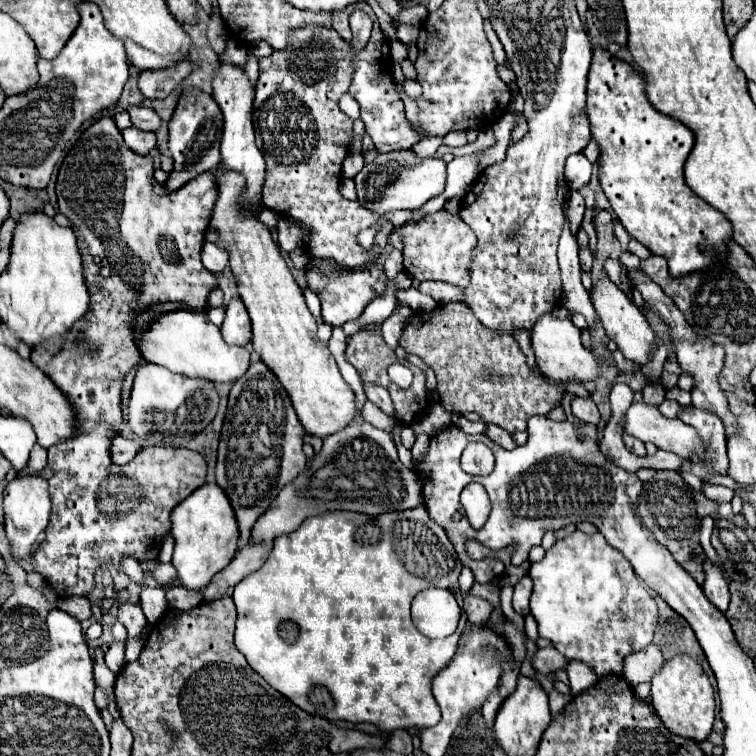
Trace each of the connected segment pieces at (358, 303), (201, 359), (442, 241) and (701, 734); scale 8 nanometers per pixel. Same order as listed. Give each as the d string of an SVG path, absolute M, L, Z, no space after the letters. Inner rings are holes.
M372 262L364 268L348 272L348 268L336 268L336 264L308 264L306 282L322 302L322 318L332 326L342 326L348 320L356 320L364 308L386 290L386 274L382 262Z
M174 310L162 314L160 318L152 320L148 330L134 340L140 348L140 354L146 362L160 364L172 372L184 376L196 376L210 382L234 382L248 370L250 352L242 346L230 346L222 340L220 328L214 326L202 312L198 310Z
M446 210L428 214L426 218L406 224L400 228L402 234L402 256L404 256L404 270L408 276L418 278L420 282L424 280L438 280L438 282L448 282L460 288L466 288L470 284L468 276L468 264L470 264L470 254L476 248L476 236L460 216L454 216Z
M676 654L670 658L660 672L652 678L652 690L650 690L650 702L654 710L658 712L664 726L678 736L702 742L712 732L714 724L714 712L716 712L716 700L714 700L714 688L704 674L702 666L692 660L688 654Z

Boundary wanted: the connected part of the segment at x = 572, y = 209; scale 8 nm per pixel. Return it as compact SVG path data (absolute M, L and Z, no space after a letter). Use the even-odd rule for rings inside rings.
M570 190L568 192L568 200L566 200L564 214L566 214L566 220L570 224L570 232L572 234L578 232L578 228L582 224L582 218L584 218L584 210L586 210L586 206L584 206L584 198L580 196L580 192Z

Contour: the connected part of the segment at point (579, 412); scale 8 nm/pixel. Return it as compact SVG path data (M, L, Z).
M574 396L574 400L572 400L572 414L576 418L580 418L582 422L598 424L598 420L600 420L598 408L596 408L596 404L594 404L594 400L590 396L586 396L586 398Z

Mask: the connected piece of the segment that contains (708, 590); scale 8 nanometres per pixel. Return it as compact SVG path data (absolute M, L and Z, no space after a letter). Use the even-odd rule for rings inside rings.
M710 560L704 562L704 572L706 572L706 582L704 582L702 590L704 590L706 598L708 598L716 608L720 608L722 612L726 612L726 608L728 608L728 604L730 604L728 580L724 578L722 570L720 570L714 562L710 562Z

